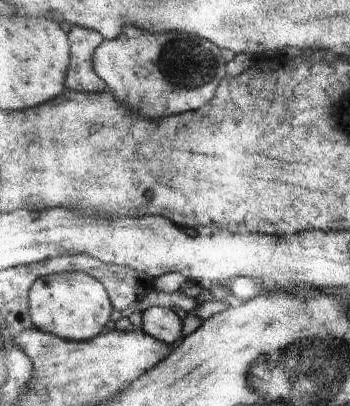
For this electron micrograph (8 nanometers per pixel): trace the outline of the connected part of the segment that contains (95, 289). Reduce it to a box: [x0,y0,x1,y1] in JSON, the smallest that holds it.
[30,272,114,341]

